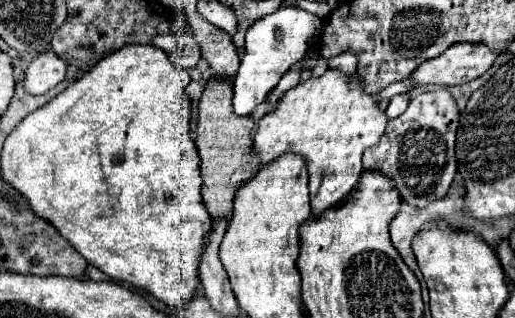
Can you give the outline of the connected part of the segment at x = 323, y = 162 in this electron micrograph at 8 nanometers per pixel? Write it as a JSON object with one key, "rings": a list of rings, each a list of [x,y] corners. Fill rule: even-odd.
{"rings":[[[327,71],[317,79],[299,83],[261,119],[253,137],[253,155],[261,165],[269,165],[283,153],[301,155],[309,171],[311,215],[321,217],[357,185],[363,173],[361,155],[365,149],[379,145],[385,125],[385,113],[377,109],[371,95],[363,93],[357,75],[347,77],[339,71]]]}

